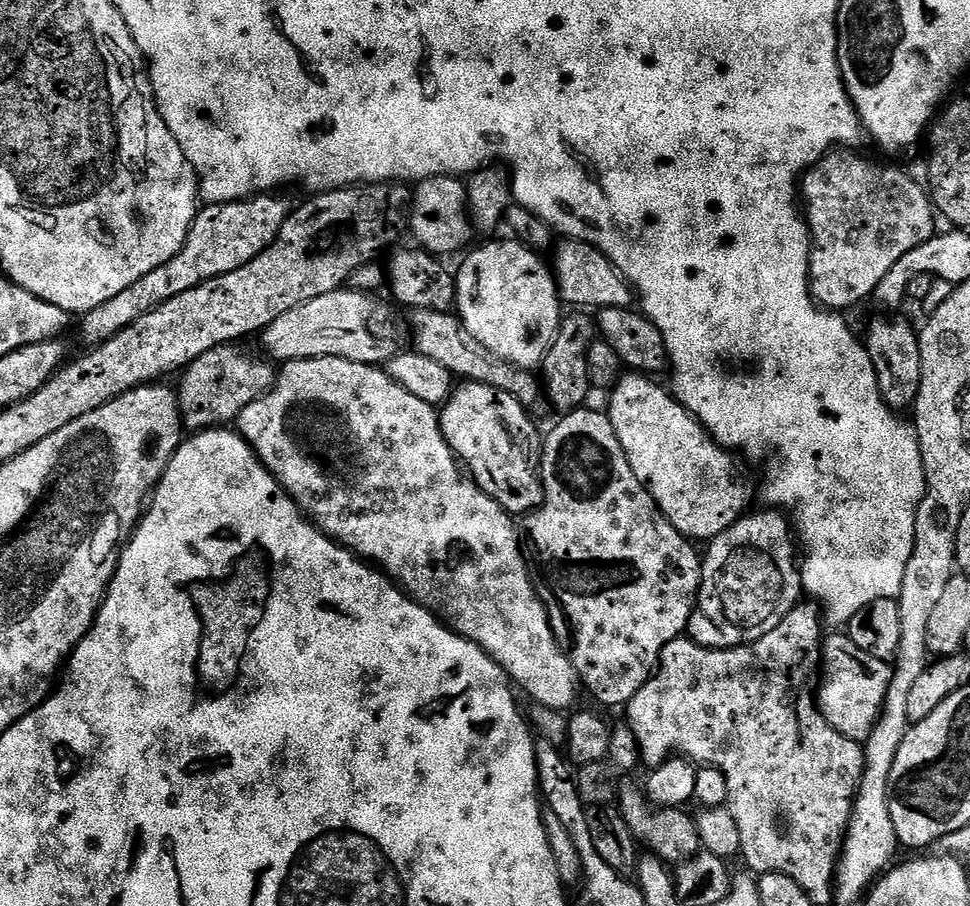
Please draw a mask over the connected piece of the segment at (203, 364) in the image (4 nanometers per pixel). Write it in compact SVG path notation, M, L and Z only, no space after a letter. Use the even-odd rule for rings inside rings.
M240 342L214 346L214 350L206 350L206 354L183 369L184 378L176 393L181 423L189 433L195 434L231 425L230 422L235 423L250 402L264 396L276 383L277 365L259 351L251 352L244 346Z

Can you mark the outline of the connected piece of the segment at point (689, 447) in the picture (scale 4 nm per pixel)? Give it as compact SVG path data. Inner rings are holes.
M625 371L616 381L615 388L611 389L609 396L612 397L608 400L606 415L614 426L614 434L618 434L618 442L622 442L622 450L626 450L630 470L634 470L638 482L642 482L642 486L654 498L661 514L689 540L707 542L722 534L722 530L734 526L734 522L749 511L748 499L752 492L748 489L748 480L735 460L737 457L719 444L708 429L680 405L669 389L667 392L652 380L655 379L651 375Z

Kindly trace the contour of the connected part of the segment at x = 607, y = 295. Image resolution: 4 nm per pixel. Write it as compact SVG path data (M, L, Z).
M564 238L555 245L556 257L550 260L550 267L560 290L560 299L576 310L599 310L601 308L630 308L634 304L634 289L621 276L618 269L592 244Z

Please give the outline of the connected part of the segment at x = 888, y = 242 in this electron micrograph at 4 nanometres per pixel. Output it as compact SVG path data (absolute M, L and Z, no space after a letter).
M833 150L827 156L808 169L802 177L802 208L806 213L806 223L812 238L812 260L808 264L808 275L812 285L812 298L817 304L829 310L845 310L844 308L852 308L855 304L860 304L864 299L871 297L876 291L878 282L882 282L882 278L886 278L886 273L898 263L898 258L910 254L910 250L914 250L918 246L922 246L922 242L926 242L937 231L936 220L937 213L934 211L934 205L930 199L929 193L926 191L925 185L920 184L912 176L907 176L900 168L891 168L888 164L875 164L872 160L867 160L864 156L859 156L856 150Z

